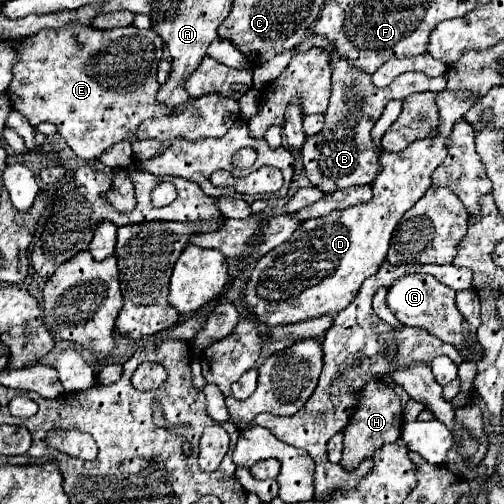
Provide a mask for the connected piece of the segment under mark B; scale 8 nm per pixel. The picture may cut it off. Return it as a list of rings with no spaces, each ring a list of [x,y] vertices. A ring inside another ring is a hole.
[[[308,35],[300,47],[286,51],[282,55],[276,55],[272,61],[266,61],[260,67],[254,67],[252,69],[254,87],[264,89],[266,85],[270,85],[284,71],[284,67],[290,63],[292,55],[306,51],[308,47],[326,49],[332,57],[334,71],[332,71],[332,97],[330,97],[330,105],[326,111],[324,129],[316,137],[312,137],[314,145],[302,145],[302,149],[300,149],[306,175],[308,175],[310,183],[324,193],[334,193],[334,191],[354,187],[354,185],[370,185],[376,179],[376,175],[380,173],[378,157],[382,153],[382,151],[376,151],[376,145],[372,145],[372,127],[374,127],[376,119],[380,119],[386,103],[392,99],[406,99],[408,95],[418,93],[418,91],[436,91],[436,93],[444,91],[446,83],[448,83],[448,75],[426,77],[424,73],[404,73],[404,75],[396,77],[396,81],[392,81],[392,85],[380,89],[372,83],[368,73],[350,65],[350,61],[340,59],[324,37]]]

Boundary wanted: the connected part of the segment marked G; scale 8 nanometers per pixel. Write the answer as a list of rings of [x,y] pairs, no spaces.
[[[412,273],[406,275],[402,279],[398,279],[390,289],[388,289],[388,307],[392,309],[392,313],[396,315],[396,319],[402,325],[408,327],[422,327],[428,333],[440,337],[444,343],[454,345],[460,351],[468,351],[468,343],[464,339],[462,333],[462,323],[464,317],[462,313],[456,309],[456,291],[442,285],[438,279],[434,279],[432,275],[422,275],[422,273]]]

